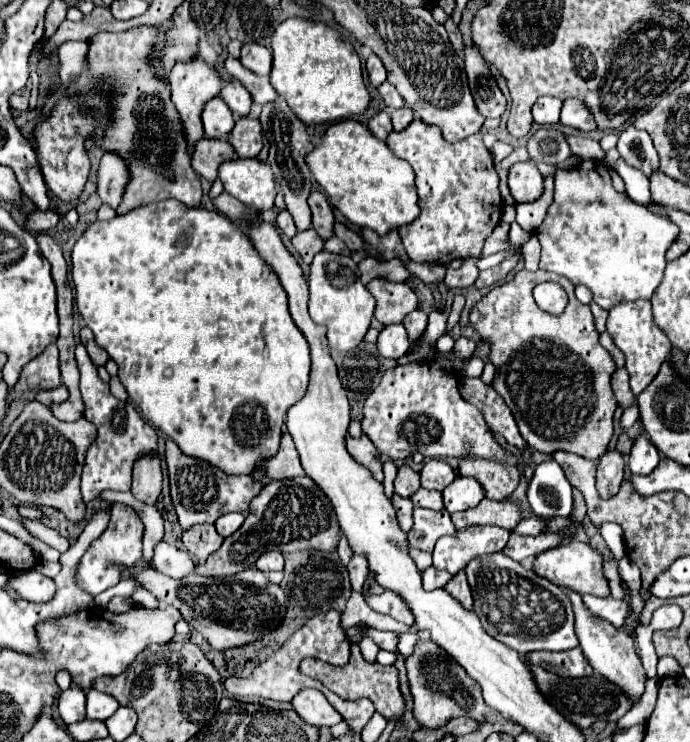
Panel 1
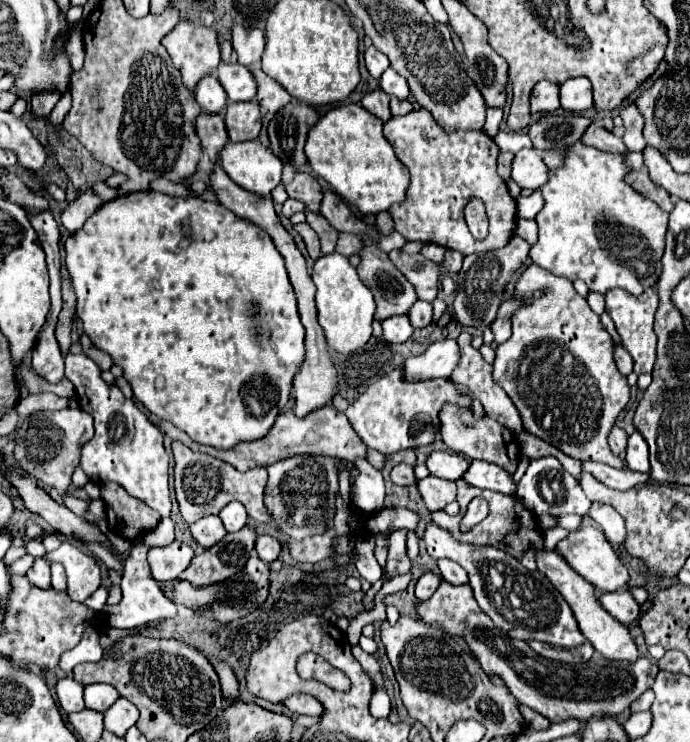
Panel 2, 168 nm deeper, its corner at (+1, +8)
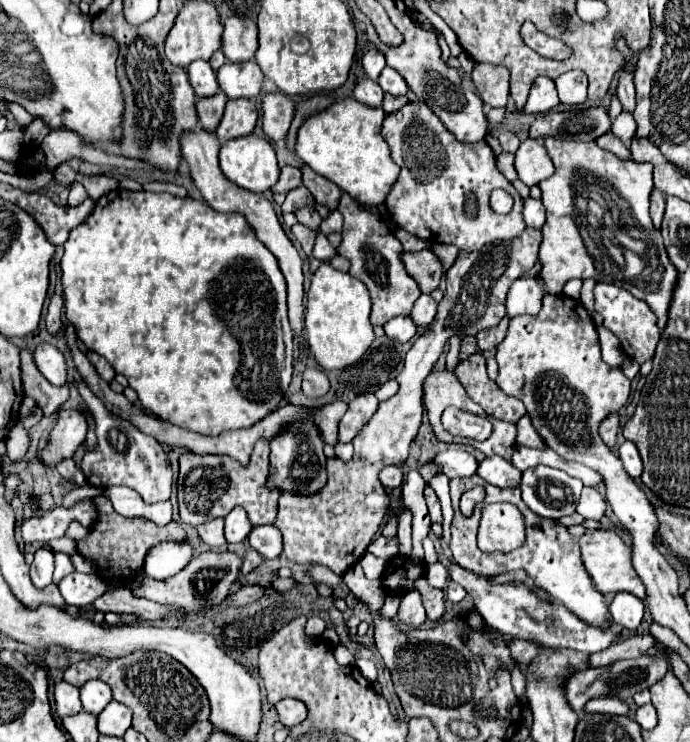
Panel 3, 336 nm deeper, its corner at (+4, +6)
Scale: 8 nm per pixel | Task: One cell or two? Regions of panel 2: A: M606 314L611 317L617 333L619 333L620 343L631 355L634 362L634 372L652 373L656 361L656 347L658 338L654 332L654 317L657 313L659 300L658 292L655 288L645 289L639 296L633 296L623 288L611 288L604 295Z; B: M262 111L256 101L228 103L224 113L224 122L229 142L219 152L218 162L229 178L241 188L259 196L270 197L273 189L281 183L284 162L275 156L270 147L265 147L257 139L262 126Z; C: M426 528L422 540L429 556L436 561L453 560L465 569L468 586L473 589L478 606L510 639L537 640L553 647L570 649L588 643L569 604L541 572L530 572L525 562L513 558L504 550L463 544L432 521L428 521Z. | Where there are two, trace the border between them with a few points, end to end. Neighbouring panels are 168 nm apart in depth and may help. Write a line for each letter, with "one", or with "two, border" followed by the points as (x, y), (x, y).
A: one
B: two, border (256, 139), (242, 141), (229, 141)
C: one

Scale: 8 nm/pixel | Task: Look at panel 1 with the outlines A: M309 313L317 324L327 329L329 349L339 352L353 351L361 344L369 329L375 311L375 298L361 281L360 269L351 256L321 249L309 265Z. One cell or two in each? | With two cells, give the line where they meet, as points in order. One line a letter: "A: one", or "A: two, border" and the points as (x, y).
A: one

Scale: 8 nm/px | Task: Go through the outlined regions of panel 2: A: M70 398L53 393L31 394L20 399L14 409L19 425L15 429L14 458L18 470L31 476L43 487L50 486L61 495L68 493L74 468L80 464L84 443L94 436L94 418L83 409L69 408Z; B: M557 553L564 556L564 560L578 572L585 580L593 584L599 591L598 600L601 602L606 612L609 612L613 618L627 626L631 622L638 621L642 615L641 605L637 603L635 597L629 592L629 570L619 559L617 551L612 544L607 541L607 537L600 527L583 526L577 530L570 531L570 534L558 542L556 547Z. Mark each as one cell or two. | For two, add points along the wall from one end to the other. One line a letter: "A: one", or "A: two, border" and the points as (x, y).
A: two, border (67, 407), (59, 410), (37, 411), (19, 422)
B: two, border (627, 589), (620, 588), (615, 591), (599, 592)

